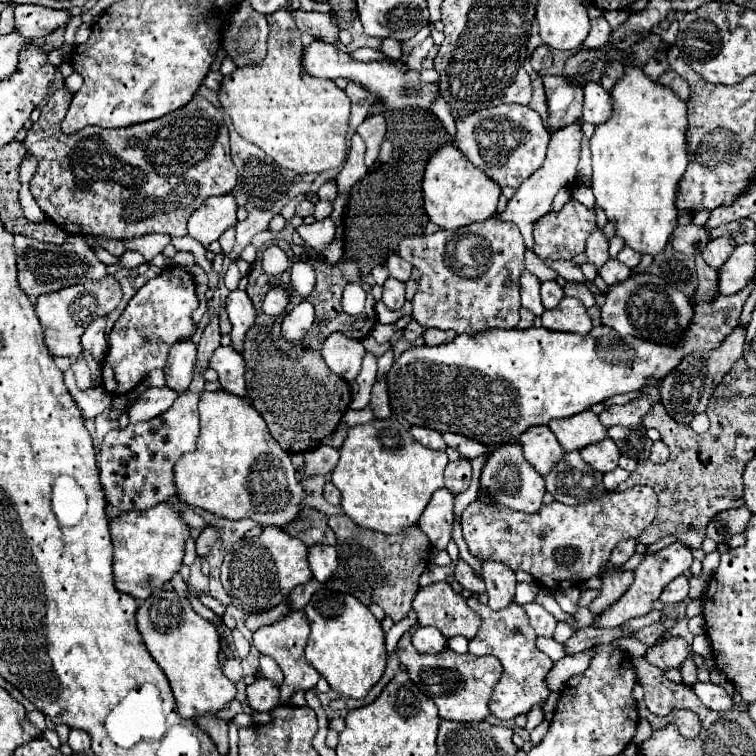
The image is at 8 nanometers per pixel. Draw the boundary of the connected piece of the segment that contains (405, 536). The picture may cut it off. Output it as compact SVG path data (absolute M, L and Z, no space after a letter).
M345 514L329 516L329 528L337 538L339 566L335 580L343 576L343 592L353 594L363 604L379 604L393 622L405 618L411 610L411 602L417 594L417 580L429 566L429 538L421 532L419 526L409 526L399 534L381 534L365 530L349 520Z

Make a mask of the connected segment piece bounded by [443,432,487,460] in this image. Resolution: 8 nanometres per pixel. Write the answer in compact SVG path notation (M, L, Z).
M445 432L445 434L443 434L443 440L445 440L447 446L457 448L457 450L461 452L461 456L467 458L467 460L473 460L473 458L477 458L477 456L481 456L481 454L487 452L487 446L485 446L485 444L481 444L481 442L473 440L473 438L465 438L465 436L461 436L461 434Z

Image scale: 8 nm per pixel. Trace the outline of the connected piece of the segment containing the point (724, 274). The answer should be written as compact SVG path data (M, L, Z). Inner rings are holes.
M741 244L733 250L729 260L723 264L721 270L717 270L719 284L717 292L721 296L729 296L745 288L745 284L753 278L755 272L755 248L753 244Z

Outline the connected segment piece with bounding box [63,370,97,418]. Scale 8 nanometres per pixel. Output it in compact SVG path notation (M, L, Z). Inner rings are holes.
M65 370L63 374L65 374L65 386L67 386L67 390L71 392L73 400L77 402L77 406L81 408L83 416L85 416L85 418L95 418L95 416L97 416L97 388L83 392L83 390L77 388L71 370Z

